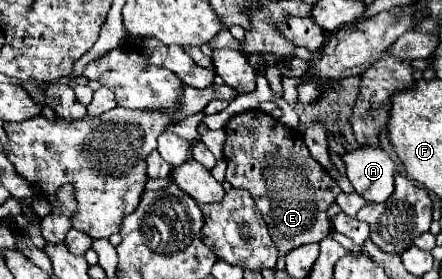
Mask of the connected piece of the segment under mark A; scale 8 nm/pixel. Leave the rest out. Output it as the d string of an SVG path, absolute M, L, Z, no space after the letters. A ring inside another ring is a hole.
M378 146L356 148L342 156L346 176L354 190L368 202L386 202L394 192L396 164Z

